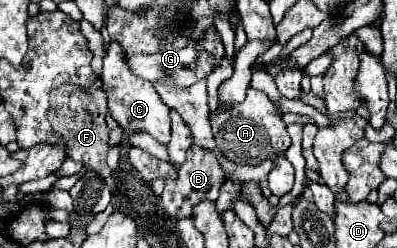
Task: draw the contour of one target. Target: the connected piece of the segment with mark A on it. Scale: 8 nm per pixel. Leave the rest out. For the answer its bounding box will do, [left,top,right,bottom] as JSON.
[210,88,290,166]

